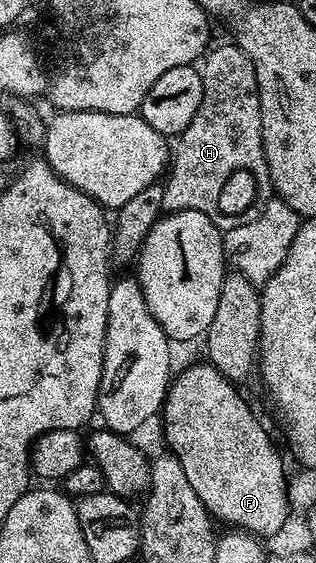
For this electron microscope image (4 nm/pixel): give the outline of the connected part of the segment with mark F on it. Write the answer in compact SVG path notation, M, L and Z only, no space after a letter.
M203 364L188 365L181 373L179 370L168 386L162 410L165 443L172 456L182 463L182 471L186 471L190 487L194 487L194 495L202 499L217 522L225 521L228 524L225 526L233 530L267 539L288 521L288 477L284 474L284 461L247 399L236 390L239 388L212 364Z

